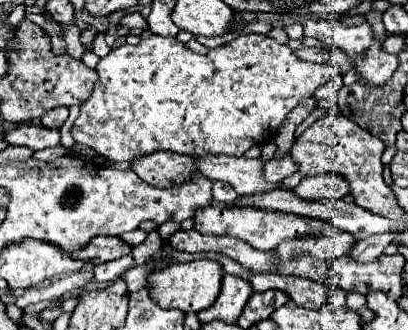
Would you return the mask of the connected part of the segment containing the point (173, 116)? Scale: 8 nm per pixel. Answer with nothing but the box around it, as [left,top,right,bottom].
[72,34,334,162]

